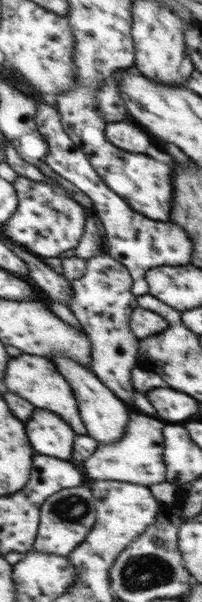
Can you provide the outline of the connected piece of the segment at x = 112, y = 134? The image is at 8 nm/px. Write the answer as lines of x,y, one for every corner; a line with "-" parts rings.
122,121
107,123
105,127
105,138
116,147
124,151
136,151
146,154
153,137
145,129
138,129
138,125
128,125

